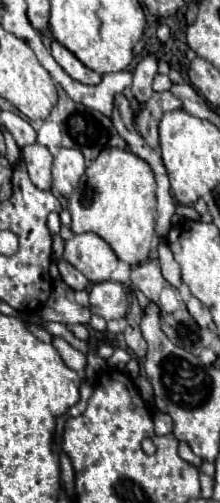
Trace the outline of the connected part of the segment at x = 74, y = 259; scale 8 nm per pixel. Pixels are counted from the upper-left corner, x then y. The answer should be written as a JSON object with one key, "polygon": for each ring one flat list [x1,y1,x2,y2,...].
{"polygon":[[78,234,66,242,64,260,80,270,90,282,110,280,118,258,112,248,96,234]]}

